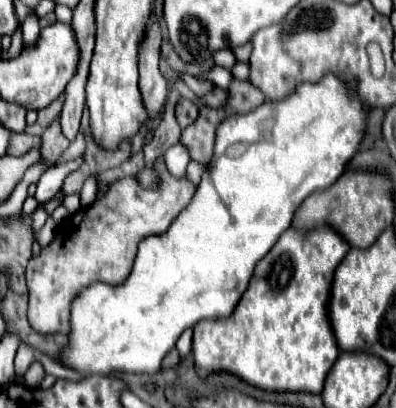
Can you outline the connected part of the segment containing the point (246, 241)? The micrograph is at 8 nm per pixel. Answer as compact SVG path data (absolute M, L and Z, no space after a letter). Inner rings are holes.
M329 73L319 83L303 83L283 101L265 101L247 115L229 115L217 127L215 153L191 205L179 213L165 233L149 235L139 243L135 267L125 283L91 283L77 293L71 303L69 341L61 349L59 363L79 375L155 373L185 329L201 319L229 317L247 289L255 263L291 227L293 213L303 199L337 181L347 161L357 153L365 131L367 105L357 101L345 85Z

